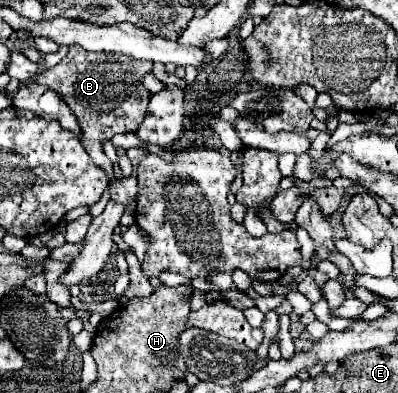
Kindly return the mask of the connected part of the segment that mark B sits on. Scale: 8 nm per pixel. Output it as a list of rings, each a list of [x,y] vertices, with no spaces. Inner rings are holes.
[[[72,45],[68,55],[54,67],[36,75],[36,83],[46,85],[48,89],[60,93],[66,105],[76,115],[76,121],[82,131],[82,145],[92,161],[112,175],[112,161],[106,157],[102,143],[110,141],[116,133],[136,131],[144,121],[150,91],[142,87],[142,75],[152,69],[152,61],[130,59],[120,53],[92,53]]]

